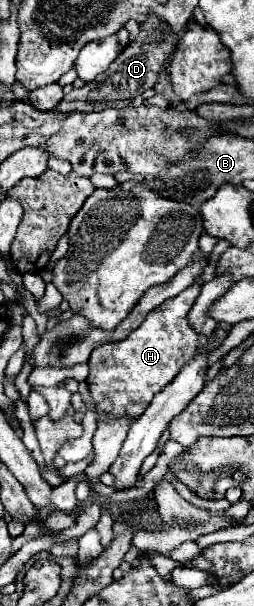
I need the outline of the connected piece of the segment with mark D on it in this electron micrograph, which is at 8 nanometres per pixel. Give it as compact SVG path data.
M148 16L148 20L144 24L140 24L140 34L112 62L112 68L108 68L108 72L96 76L94 82L86 82L82 88L74 88L70 94L66 94L62 98L62 102L52 112L78 112L78 110L80 112L98 112L104 108L128 106L136 96L150 90L158 82L158 76L162 72L168 72L170 58L176 52L176 42L178 42L178 34L172 32L172 28L168 28L164 24L164 20L160 20L156 16Z

